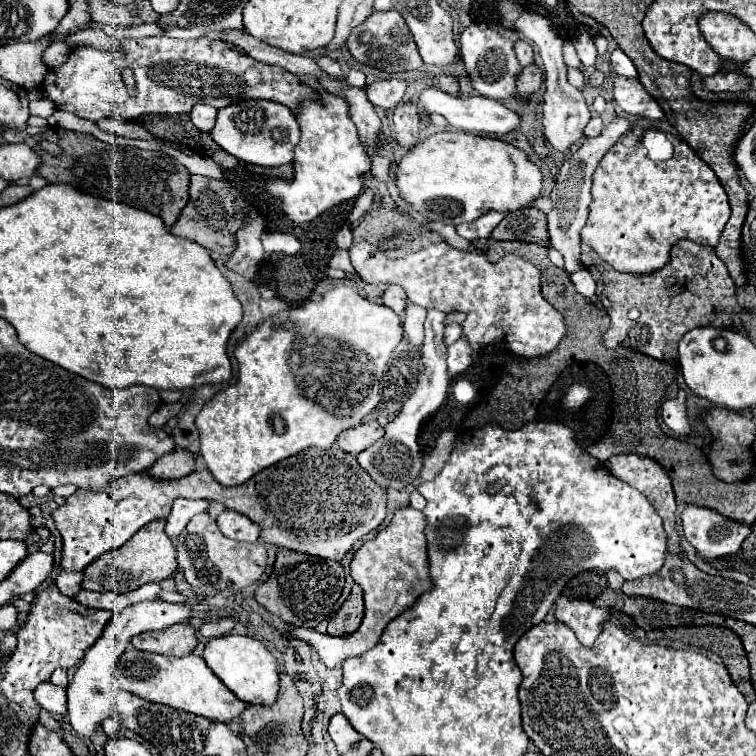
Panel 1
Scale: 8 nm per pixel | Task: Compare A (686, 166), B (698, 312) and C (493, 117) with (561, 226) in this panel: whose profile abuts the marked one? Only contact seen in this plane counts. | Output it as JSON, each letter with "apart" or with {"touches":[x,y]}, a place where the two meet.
{"A":{"touches":[591,193]},"B":{"touches":[579,256]},"C":"apart"}

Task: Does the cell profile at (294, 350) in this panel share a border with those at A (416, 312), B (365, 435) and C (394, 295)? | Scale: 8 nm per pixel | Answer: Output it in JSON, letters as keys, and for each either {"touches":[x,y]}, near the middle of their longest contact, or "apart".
{"A":{"touches":[401,326]},"B":{"touches":[348,428]},"C":{"touches":[390,309]}}

